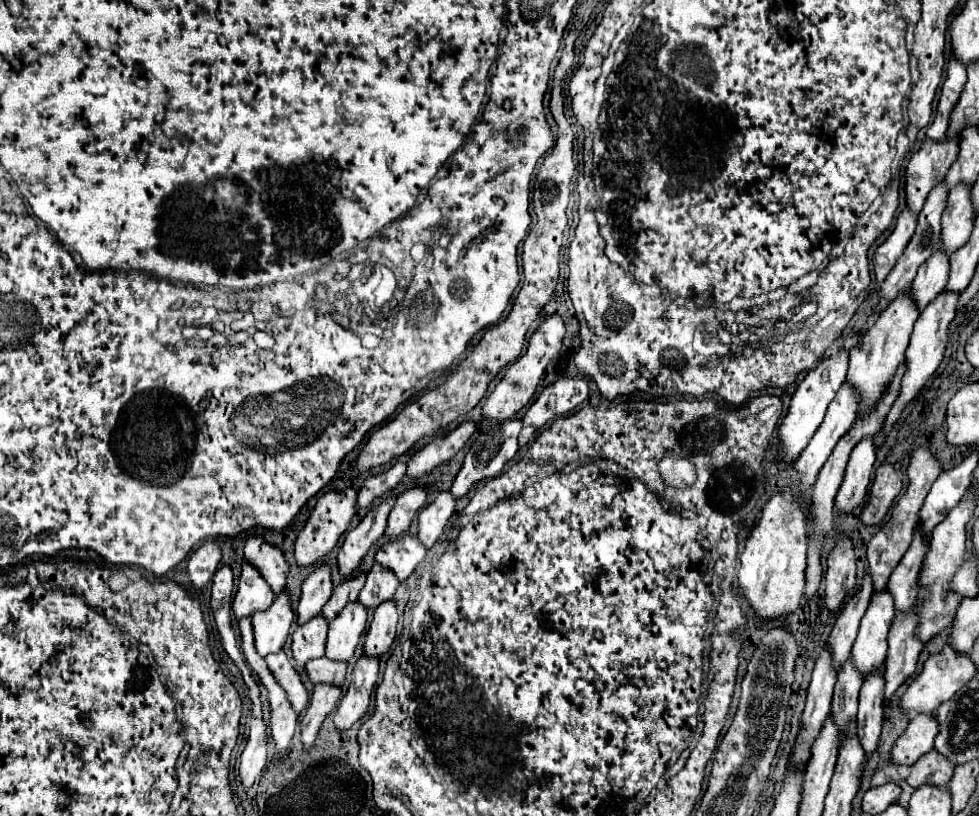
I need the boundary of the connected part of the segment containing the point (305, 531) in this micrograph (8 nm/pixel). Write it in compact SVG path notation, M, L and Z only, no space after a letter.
M347 487L343 491L327 491L325 495L321 495L317 499L317 503L295 543L295 559L301 567L309 567L309 565L321 563L325 559L325 555L335 547L337 539L347 531L347 527L355 515L355 505L357 505L357 491L353 487Z

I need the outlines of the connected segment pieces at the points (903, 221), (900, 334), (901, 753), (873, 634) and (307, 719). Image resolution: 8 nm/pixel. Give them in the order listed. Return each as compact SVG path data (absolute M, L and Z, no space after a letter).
M905 207L897 217L897 223L895 223L891 235L875 251L873 269L875 269L877 281L883 281L889 275L895 261L901 257L905 245L909 243L913 231L915 231L915 225L917 225L917 213L909 211L909 207Z
M907 293L897 295L881 313L879 319L869 327L863 337L859 339L859 345L851 349L851 359L849 359L849 373L847 373L847 383L857 389L861 395L861 407L859 415L871 411L883 391L887 389L887 383L895 375L899 363L905 359L905 347L909 345L913 323L919 319L919 309L913 303L913 297Z
M917 715L909 721L905 733L893 743L891 761L895 765L913 765L921 755L933 749L937 735L937 721L933 715Z
M889 589L875 591L861 619L859 635L851 651L853 661L863 677L869 675L875 667L879 667L885 661L887 633L893 617L895 617L895 607L893 607L893 595L889 595Z
M317 683L315 685L315 689L311 693L311 701L309 701L305 715L301 719L301 741L303 741L305 749L309 749L315 743L315 737L321 729L323 719L333 711L339 697L341 697L339 687L333 687L331 683Z

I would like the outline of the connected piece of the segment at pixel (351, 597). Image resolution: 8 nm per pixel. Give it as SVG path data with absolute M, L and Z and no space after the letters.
M357 573L355 577L341 581L333 589L333 595L331 595L329 603L325 603L325 607L323 607L325 617L329 621L333 621L333 617L337 615L337 611L341 611L347 603L351 603L351 601L355 601L359 597L359 591L361 591L363 583L365 583L365 573Z

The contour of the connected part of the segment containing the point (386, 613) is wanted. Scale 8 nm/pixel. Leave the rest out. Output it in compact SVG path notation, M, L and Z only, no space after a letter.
M393 599L375 607L373 621L365 637L365 655L381 657L393 643L397 631L397 605Z

